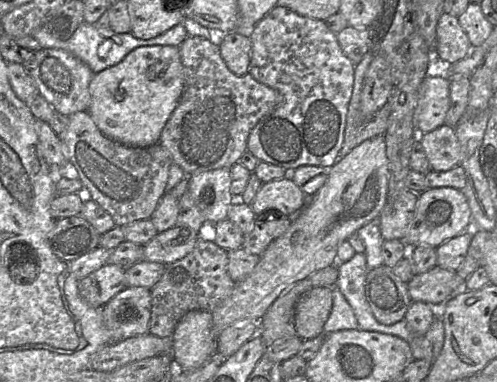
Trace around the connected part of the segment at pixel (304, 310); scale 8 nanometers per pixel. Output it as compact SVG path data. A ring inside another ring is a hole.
M315 287L303 293L295 305L297 335L307 340L323 334L332 304L332 287Z

